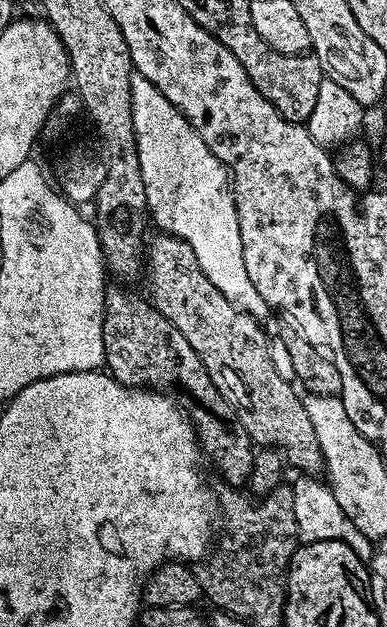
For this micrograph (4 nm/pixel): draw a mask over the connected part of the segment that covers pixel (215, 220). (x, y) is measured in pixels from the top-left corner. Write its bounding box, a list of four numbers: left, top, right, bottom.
[131,74,271,321]

